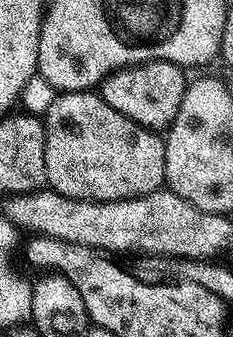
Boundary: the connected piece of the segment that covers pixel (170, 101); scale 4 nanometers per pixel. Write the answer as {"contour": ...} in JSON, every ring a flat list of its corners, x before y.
{"contour":[[147,60,144,64,133,64,106,76,101,95,113,110,117,110,117,114,125,114,125,118,137,122,142,128,166,130,177,118,177,110,181,110,181,98,189,83,183,72,184,69,173,62]]}

